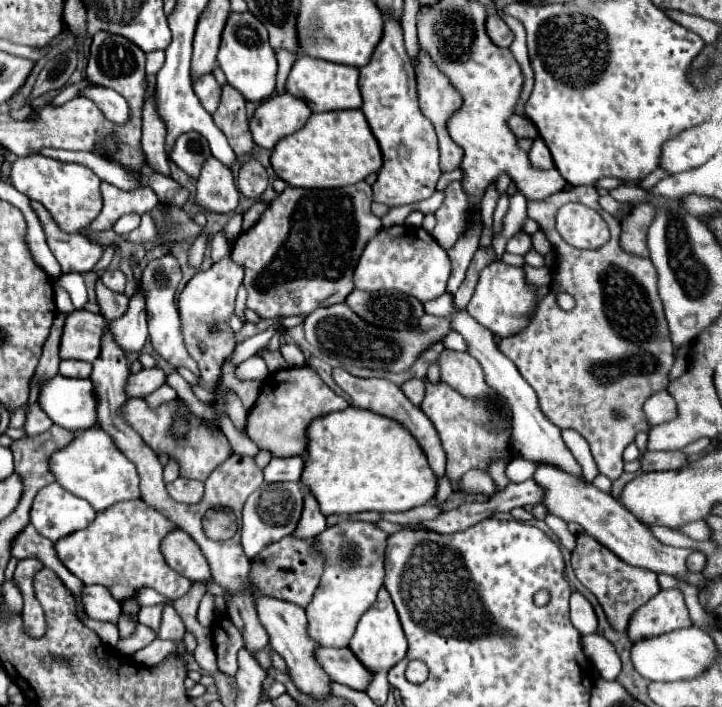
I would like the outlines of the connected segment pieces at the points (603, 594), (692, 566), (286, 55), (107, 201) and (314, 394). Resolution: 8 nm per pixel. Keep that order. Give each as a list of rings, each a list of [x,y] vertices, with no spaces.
[[[587,533],[577,537],[577,545],[571,553],[571,565],[577,579],[597,597],[597,601],[601,603],[607,615],[607,621],[619,633],[627,631],[631,615],[660,591],[657,575],[653,571],[627,565],[625,561],[621,561],[617,555],[613,555],[609,549],[605,549],[601,543],[597,543],[597,539],[593,539]]]
[[[693,553],[693,555],[687,557],[687,569],[689,569],[691,573],[701,573],[703,567],[705,567],[705,557],[703,557],[703,553]]]
[[[278,49],[276,51],[276,58],[278,63],[276,90],[278,94],[283,94],[285,93],[285,83],[287,81],[291,67],[296,60],[296,55],[285,51],[284,49]]]
[[[103,183],[101,193],[103,193],[103,209],[89,225],[95,231],[111,229],[115,225],[115,221],[129,211],[135,211],[141,215],[145,211],[151,211],[159,203],[153,189],[149,191],[147,187],[141,187],[137,191],[123,191],[113,185]]]
[[[289,367],[271,373],[261,387],[261,393],[247,415],[247,435],[259,447],[273,457],[293,457],[305,451],[305,429],[313,417],[343,411],[349,403],[329,389],[323,379],[311,367]]]

